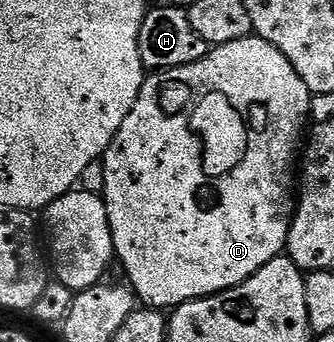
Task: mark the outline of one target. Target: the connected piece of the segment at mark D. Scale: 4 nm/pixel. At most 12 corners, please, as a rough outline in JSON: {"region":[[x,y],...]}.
{"region":[[250,34],[145,76],[100,162],[146,309],[286,251],[312,96]]}

